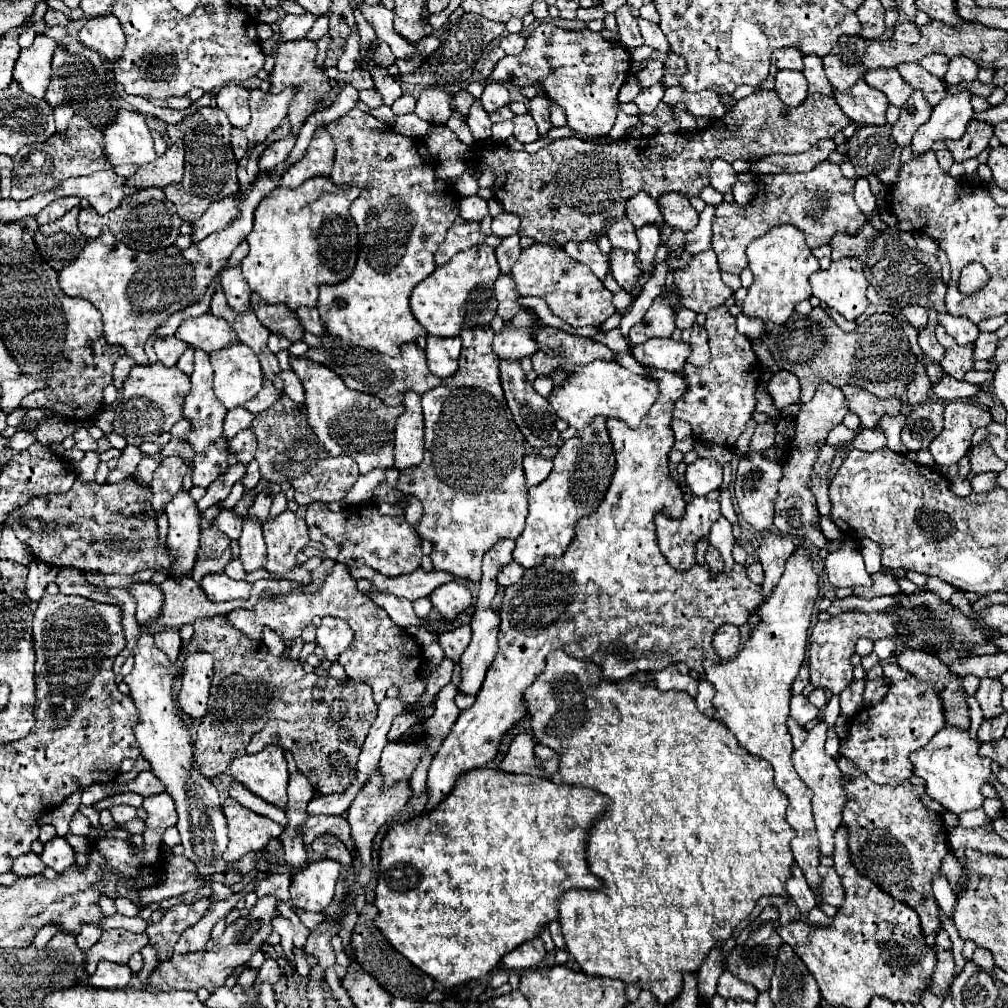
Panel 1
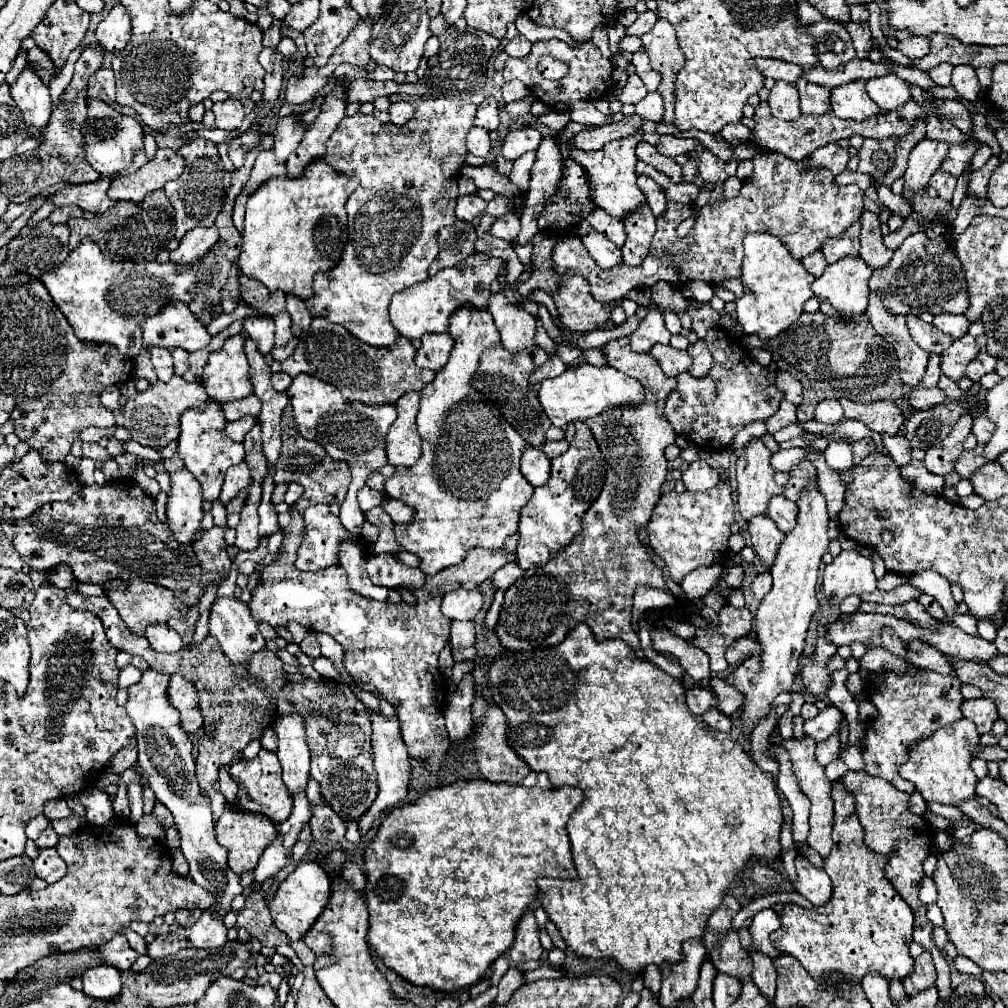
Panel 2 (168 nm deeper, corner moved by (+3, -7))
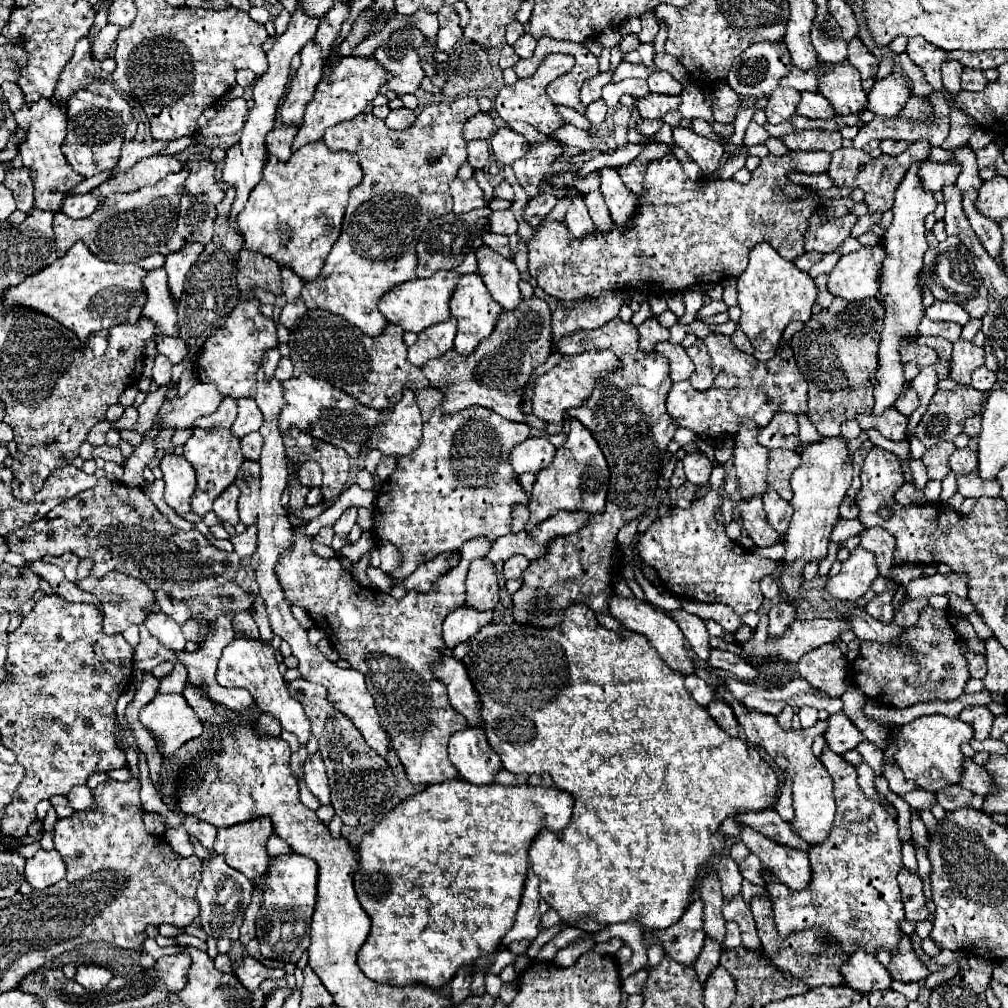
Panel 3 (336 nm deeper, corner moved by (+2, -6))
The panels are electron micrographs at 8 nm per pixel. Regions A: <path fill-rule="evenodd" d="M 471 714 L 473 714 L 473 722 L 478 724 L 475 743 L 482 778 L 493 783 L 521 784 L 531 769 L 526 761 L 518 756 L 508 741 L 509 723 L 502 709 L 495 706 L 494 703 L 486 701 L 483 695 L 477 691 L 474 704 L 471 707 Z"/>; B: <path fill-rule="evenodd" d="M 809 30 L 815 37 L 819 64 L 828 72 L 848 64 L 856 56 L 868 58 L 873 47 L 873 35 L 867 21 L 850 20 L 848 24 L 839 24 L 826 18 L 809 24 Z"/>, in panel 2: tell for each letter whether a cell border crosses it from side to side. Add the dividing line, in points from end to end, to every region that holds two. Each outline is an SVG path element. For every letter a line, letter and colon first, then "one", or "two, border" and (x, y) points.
A: one
B: two, border (845, 24), (845, 30), (851, 39), (852, 48), (857, 55)

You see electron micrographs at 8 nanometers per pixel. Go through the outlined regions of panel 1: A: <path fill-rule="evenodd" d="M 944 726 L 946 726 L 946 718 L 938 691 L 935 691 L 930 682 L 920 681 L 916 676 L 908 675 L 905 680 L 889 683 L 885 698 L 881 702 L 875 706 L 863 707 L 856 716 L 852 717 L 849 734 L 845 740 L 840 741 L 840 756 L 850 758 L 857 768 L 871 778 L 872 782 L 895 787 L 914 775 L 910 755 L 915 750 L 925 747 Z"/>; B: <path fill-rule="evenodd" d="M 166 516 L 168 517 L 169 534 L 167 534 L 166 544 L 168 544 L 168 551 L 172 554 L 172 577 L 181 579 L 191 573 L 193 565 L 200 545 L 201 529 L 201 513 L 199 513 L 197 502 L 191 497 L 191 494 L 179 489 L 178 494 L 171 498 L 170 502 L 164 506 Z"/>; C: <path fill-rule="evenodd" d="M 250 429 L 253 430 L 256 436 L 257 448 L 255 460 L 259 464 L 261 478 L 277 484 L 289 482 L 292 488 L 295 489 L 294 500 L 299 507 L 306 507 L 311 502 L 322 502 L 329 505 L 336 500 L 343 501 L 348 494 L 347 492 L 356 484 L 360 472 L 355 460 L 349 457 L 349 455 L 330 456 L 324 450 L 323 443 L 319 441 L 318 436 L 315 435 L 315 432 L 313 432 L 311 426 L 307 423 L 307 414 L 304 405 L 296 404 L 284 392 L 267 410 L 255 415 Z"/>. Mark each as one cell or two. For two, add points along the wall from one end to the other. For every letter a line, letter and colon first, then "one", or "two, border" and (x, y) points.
A: one
B: one
C: one

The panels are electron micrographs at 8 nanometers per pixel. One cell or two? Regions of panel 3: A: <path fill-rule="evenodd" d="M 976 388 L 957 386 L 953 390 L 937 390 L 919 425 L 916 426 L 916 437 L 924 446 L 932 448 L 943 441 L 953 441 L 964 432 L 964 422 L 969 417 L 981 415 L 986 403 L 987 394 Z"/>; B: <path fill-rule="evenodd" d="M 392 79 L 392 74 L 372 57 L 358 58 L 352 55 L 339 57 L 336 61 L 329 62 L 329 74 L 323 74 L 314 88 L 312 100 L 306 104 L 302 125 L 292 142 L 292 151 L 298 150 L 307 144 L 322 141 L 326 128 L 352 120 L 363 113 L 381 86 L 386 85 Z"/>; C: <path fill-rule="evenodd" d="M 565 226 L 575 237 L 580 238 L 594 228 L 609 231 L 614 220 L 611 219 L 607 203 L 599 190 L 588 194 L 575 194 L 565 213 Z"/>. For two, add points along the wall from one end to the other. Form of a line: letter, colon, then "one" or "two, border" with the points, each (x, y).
A: one
B: one
C: two, border (584, 195), (583, 201), (595, 227)

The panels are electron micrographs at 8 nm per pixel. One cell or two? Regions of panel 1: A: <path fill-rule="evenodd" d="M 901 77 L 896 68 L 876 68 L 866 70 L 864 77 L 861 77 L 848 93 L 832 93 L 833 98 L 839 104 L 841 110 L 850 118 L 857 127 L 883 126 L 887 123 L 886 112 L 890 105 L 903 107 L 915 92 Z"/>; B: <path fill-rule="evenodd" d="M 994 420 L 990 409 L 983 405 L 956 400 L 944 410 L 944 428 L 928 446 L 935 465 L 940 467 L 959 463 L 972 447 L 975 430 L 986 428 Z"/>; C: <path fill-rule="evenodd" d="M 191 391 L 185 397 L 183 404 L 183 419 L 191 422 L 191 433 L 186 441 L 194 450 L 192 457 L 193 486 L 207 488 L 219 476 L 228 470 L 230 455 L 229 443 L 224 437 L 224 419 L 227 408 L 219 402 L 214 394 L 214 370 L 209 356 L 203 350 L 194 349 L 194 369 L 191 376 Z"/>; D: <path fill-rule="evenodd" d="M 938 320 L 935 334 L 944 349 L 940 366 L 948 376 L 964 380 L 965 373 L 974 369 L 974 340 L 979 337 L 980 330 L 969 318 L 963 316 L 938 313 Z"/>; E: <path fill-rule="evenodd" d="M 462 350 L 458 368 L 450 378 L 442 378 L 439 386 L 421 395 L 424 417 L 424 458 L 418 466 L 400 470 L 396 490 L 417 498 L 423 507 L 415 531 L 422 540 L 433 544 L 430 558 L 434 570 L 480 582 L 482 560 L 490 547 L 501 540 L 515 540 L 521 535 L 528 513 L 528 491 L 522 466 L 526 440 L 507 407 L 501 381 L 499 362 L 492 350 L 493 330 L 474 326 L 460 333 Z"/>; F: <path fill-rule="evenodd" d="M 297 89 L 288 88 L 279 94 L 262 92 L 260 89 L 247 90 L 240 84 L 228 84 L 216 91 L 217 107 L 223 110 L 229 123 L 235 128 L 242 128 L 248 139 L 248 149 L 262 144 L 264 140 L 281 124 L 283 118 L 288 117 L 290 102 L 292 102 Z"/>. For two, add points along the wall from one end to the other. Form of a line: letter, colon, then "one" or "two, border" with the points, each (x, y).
A: two, border (864, 77), (863, 79), (869, 85), (878, 89), (890, 104)
B: one
C: one
D: two, border (939, 325), (960, 345), (973, 343)
E: one
F: two, border (250, 91), (248, 96), (249, 121), (244, 129)

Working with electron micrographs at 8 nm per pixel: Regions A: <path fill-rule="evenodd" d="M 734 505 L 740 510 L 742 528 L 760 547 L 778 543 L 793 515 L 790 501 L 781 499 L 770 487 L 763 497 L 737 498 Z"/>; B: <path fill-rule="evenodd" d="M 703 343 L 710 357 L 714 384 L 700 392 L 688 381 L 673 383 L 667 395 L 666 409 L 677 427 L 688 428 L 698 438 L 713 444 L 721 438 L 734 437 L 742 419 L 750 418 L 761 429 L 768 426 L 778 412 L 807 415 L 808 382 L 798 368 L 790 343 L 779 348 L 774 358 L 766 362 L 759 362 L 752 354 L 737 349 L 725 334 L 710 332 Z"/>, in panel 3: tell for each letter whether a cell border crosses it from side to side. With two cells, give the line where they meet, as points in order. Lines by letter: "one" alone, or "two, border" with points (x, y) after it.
A: two, border (762, 497), (766, 521), (781, 537)
B: one

